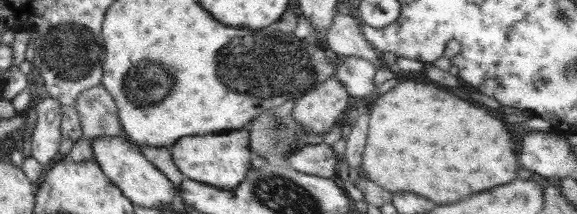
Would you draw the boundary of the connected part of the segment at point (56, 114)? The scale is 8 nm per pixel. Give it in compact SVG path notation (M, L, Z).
M52 96L41 99L36 105L37 122L31 136L31 156L44 165L59 153L62 109Z

